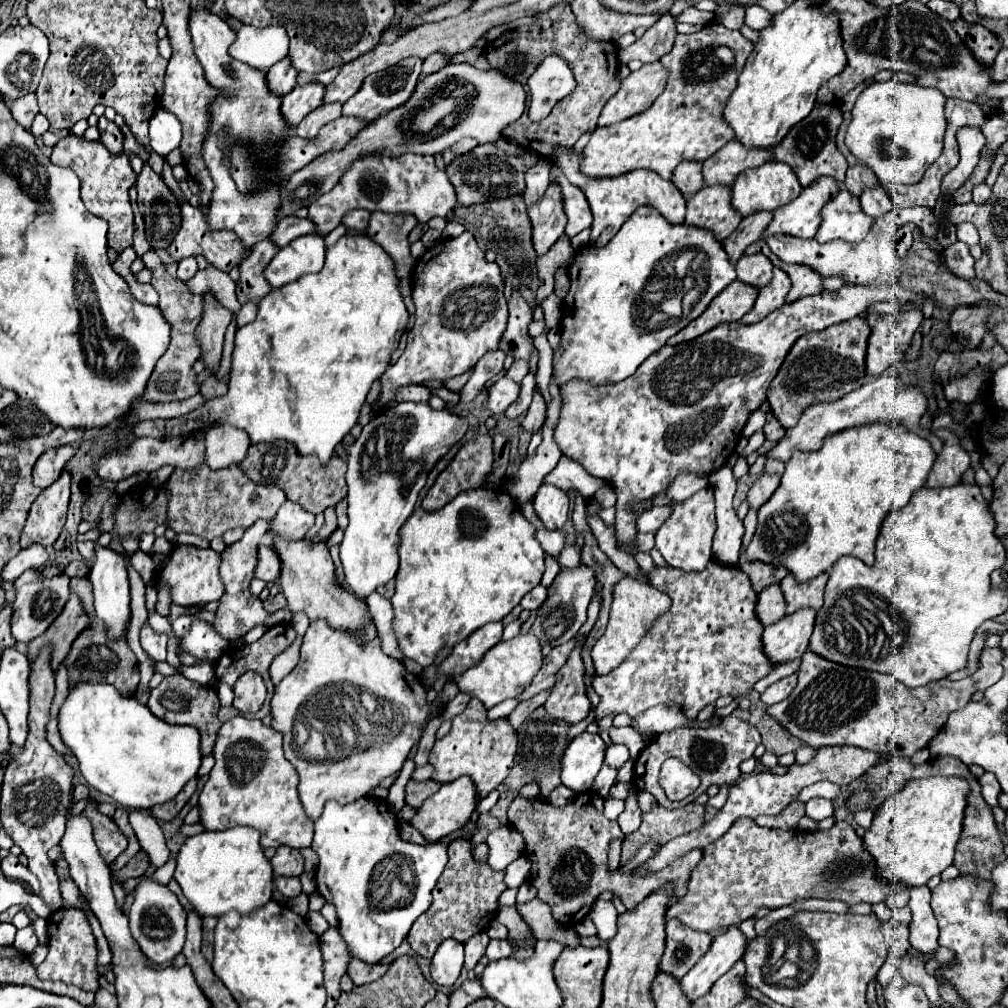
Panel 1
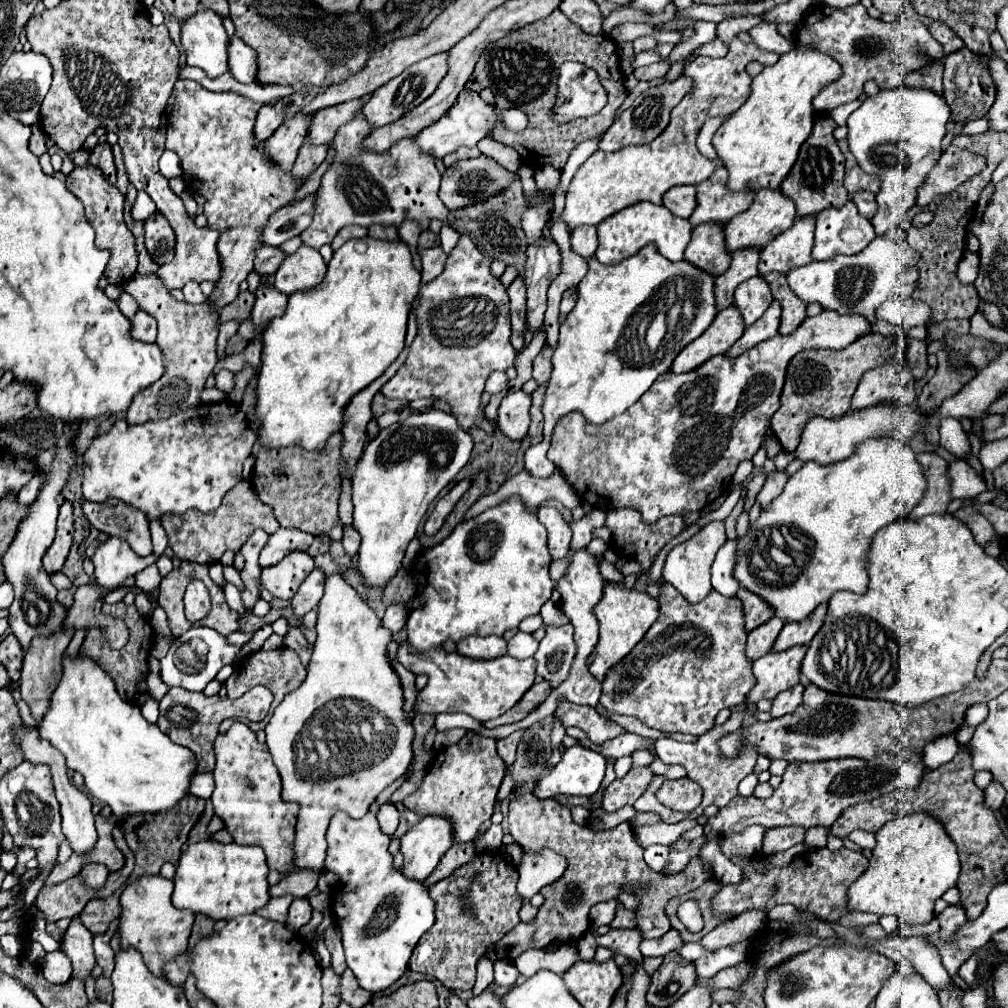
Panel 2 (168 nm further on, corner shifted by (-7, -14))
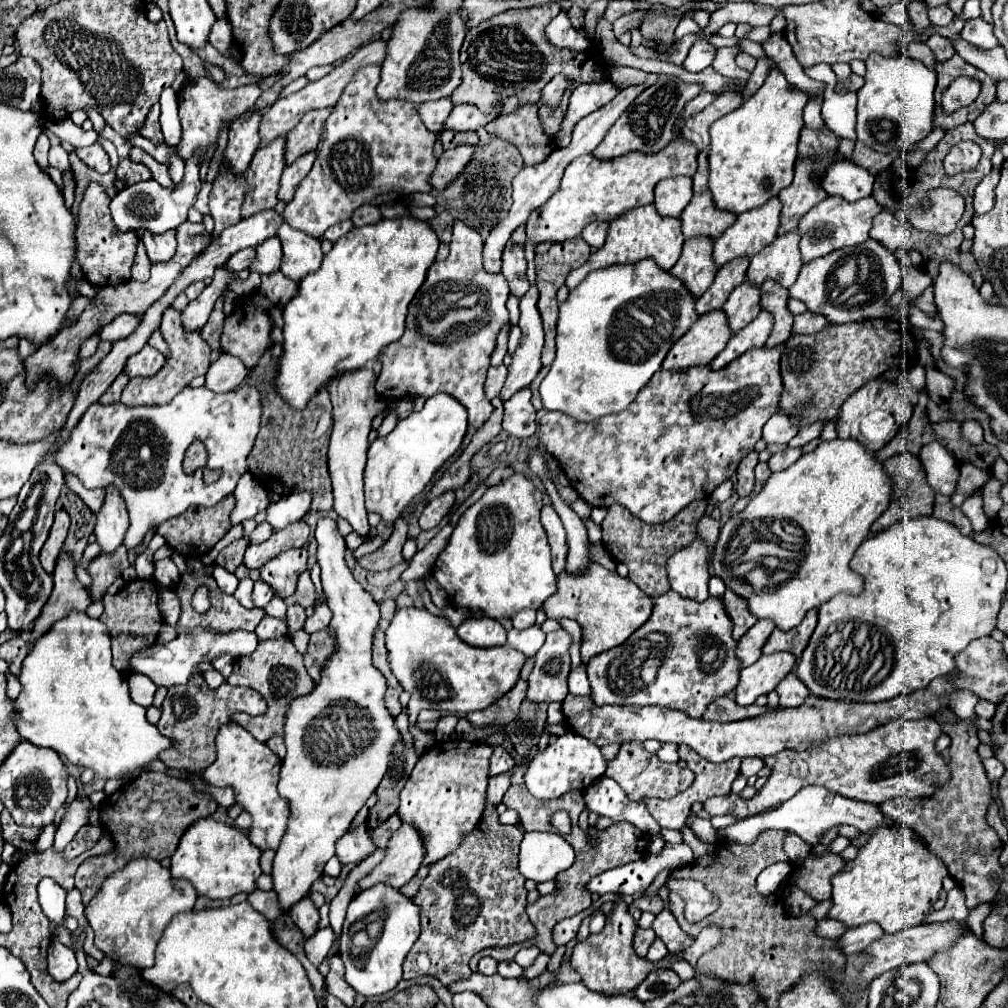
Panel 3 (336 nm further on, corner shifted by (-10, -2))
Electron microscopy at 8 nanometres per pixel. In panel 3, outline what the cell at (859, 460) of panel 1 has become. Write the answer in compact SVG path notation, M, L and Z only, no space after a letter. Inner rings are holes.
M851 439L821 441L815 451L805 453L791 467L773 473L747 507L723 525L711 557L713 575L721 577L741 599L747 599L751 615L757 619L771 619L775 627L789 631L803 621L807 611L821 607L831 597L839 593L859 595L863 591L863 579L853 575L849 563L855 549L867 539L871 523L875 523L875 519L889 507L889 497L891 479L883 475L883 463L875 459L875 453L863 449L861 443ZM755 519L789 521L803 529L803 541L795 547L795 551L799 551L795 561L797 571L789 571L791 575L785 581L763 589L753 589L743 577L729 577L729 567L725 565L731 535L735 535L745 521Z

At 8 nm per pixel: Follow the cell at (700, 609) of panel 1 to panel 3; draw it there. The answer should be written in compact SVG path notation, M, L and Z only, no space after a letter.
M669 591L667 595L661 595L659 599L653 601L651 619L647 619L647 623L639 631L635 631L635 635L631 635L631 639L627 639L627 643L613 647L609 651L603 651L603 653L589 659L587 677L589 677L589 683L591 683L591 699L599 707L603 707L603 705L659 705L659 707L687 711L687 715L701 717L703 711L707 709L707 703L711 703L717 697L723 697L727 691L733 691L739 683L739 671L741 669L739 669L739 663L735 659L735 647L737 647L737 643L731 639L731 619L727 619L727 613L723 611L721 599L707 599L703 603L691 603L691 599L683 599L683 597L675 595L675 591Z

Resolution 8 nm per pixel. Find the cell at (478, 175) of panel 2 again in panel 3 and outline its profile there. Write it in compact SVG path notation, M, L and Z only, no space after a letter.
M469 145L447 149L439 157L437 167L429 177L431 187L437 191L441 187L447 187L447 183L451 183L451 179L455 179L455 175L459 175L459 171L463 171L463 167L471 161L471 155L473 155L473 147L469 147Z

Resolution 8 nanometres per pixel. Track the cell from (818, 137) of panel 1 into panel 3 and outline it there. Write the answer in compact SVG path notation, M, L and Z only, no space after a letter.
M823 159L823 163L805 163L805 165L797 163L793 183L779 193L781 225L777 229L777 235L793 231L799 219L827 197L823 195L823 191L819 191L819 179L823 177L823 171L827 171L831 161L835 159Z

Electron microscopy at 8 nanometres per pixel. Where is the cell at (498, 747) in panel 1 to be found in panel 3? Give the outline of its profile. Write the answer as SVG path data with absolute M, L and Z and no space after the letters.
M449 741L435 743L425 751L409 775L399 805L399 819L413 825L425 847L421 865L431 865L445 855L453 853L467 831L475 829L479 815L483 813L483 795L487 793L487 771L493 747L477 743L473 749L451 749Z

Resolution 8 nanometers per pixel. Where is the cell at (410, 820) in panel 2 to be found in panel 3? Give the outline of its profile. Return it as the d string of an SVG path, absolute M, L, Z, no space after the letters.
M393 815L391 819L387 819L387 823L383 823L381 827L377 827L377 829L371 833L371 835L375 835L375 837L373 837L373 839L375 839L375 841L373 841L375 847L377 847L377 849L383 849L383 847L387 845L387 839L391 837L391 833L393 833L399 825L401 825L401 821L397 819L397 815Z

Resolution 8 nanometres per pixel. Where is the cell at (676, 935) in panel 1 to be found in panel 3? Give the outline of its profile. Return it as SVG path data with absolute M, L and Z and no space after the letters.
M657 969L647 979L633 991L633 995L641 1001L651 1001L655 997L661 997L669 991L675 991L681 985L681 979L675 971L671 969Z

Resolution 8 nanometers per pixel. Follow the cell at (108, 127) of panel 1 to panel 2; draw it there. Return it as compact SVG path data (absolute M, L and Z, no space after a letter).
M100 143L96 149L92 149L90 163L98 165L110 183L116 183L116 165L114 165L114 157L112 157L112 147L108 143Z

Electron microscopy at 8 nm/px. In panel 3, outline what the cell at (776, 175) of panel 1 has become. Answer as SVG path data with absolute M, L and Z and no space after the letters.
M779 199L767 203L767 207L757 207L755 211L745 211L743 215L737 215L735 223L719 239L715 239L713 263L719 269L737 257L753 257L775 239L775 227L779 227Z

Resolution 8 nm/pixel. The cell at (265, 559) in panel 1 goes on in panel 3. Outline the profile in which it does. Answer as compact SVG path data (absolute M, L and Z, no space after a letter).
M291 549L271 559L261 569L261 579L275 591L277 597L285 599L295 593L297 577L307 569L307 549Z

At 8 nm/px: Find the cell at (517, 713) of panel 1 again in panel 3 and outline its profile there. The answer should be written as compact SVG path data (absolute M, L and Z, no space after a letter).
M509 739L505 741L505 745L501 745L501 747L495 747L495 751L493 751L493 755L491 755L489 777L501 775L501 773L505 773L505 771L511 771L511 769L513 769L515 761L513 761L513 757L507 753L507 751L509 751L509 747L513 747Z

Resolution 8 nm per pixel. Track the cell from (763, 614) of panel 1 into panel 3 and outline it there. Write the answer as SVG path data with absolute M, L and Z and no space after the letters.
M763 619L763 621L757 621L757 623L739 639L737 649L735 649L735 657L739 659L741 669L753 665L753 663L759 659L761 647L763 647L763 643L769 639L769 635L771 635L773 629L775 629L775 623L771 623L771 619Z

